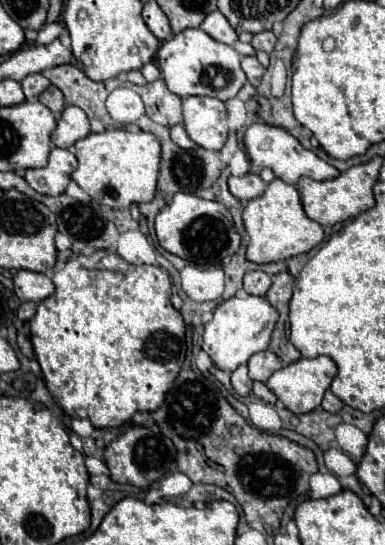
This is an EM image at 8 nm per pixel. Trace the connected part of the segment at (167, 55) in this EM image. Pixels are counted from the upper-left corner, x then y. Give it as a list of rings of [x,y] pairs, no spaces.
[[[202,29],[180,31],[172,39],[164,41],[164,45],[158,51],[158,65],[160,65],[162,77],[168,89],[174,91],[178,97],[214,95],[216,99],[222,99],[222,101],[236,97],[240,87],[246,83],[246,75],[240,67],[240,61],[242,61],[242,55],[238,55],[230,45],[224,45],[212,39]]]

